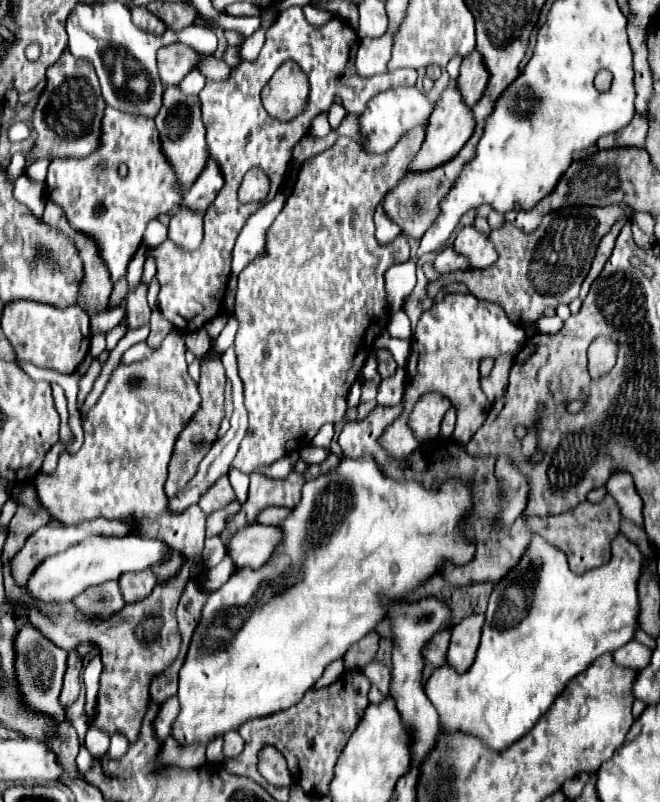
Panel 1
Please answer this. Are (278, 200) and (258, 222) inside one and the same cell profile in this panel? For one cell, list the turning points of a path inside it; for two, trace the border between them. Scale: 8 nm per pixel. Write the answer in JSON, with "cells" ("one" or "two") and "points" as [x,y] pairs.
{"cells":"one","points":[[269,211]]}

